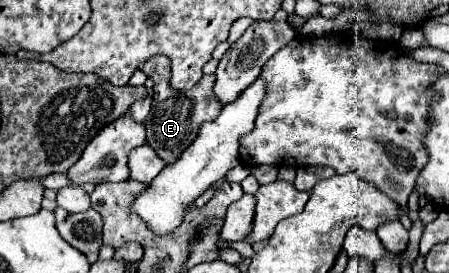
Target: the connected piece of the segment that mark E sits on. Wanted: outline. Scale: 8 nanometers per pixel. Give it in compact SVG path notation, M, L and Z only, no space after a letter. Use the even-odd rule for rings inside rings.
M153 56L153 60L149 60L147 64L141 64L139 70L151 76L155 82L151 114L145 120L147 144L165 160L165 164L173 164L183 154L183 148L187 148L195 140L201 124L215 120L215 116L219 116L221 112L221 104L215 100L215 94L213 94L215 76L203 74L199 84L195 84L195 88L189 88L185 92L173 92L173 88L169 86L170 61L166 56ZM165 100L173 100L173 102L165 102Z

